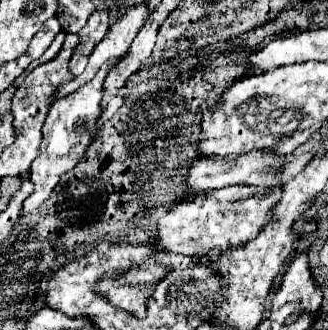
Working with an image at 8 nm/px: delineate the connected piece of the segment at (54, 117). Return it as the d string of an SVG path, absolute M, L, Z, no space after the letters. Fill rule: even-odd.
M108 61L100 67L100 71L94 75L94 79L86 85L82 85L76 93L56 99L50 107L50 113L44 123L44 139L40 145L40 155L34 159L30 167L30 181L34 183L32 195L24 201L24 213L36 211L54 191L54 187L60 181L60 175L64 175L68 169L72 169L86 153L88 145L92 143L96 129L98 129L98 119L102 113L100 101L102 101L102 85L108 75L108 71L116 65L118 61Z

